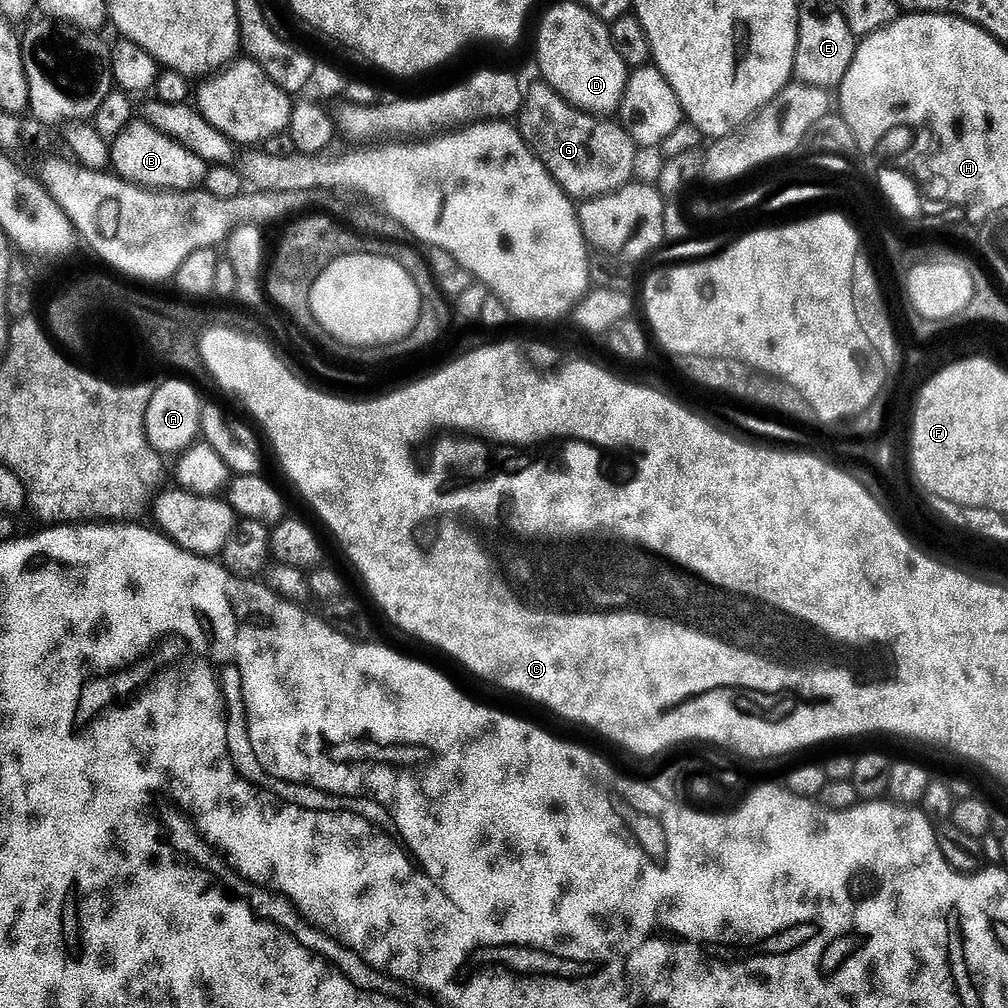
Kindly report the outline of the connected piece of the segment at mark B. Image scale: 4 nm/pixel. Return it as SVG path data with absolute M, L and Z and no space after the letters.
M143 118L133 119L132 124L118 138L111 141L112 163L115 175L135 184L137 188L163 190L165 193L190 192L199 189L204 175L209 170L202 158L182 147L177 140L170 138Z

